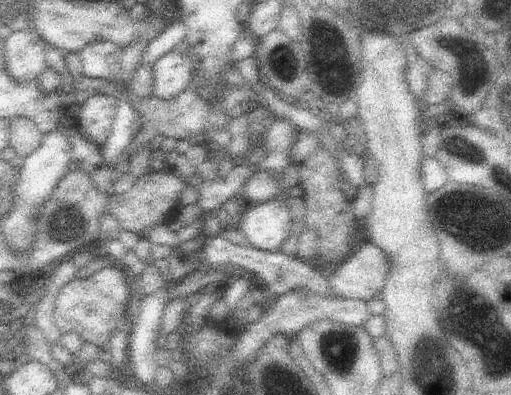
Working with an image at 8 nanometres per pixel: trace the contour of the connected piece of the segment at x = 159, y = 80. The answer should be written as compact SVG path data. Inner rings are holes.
M180 50L163 54L153 66L154 94L163 100L177 98L186 88L191 88L194 68L191 59Z

